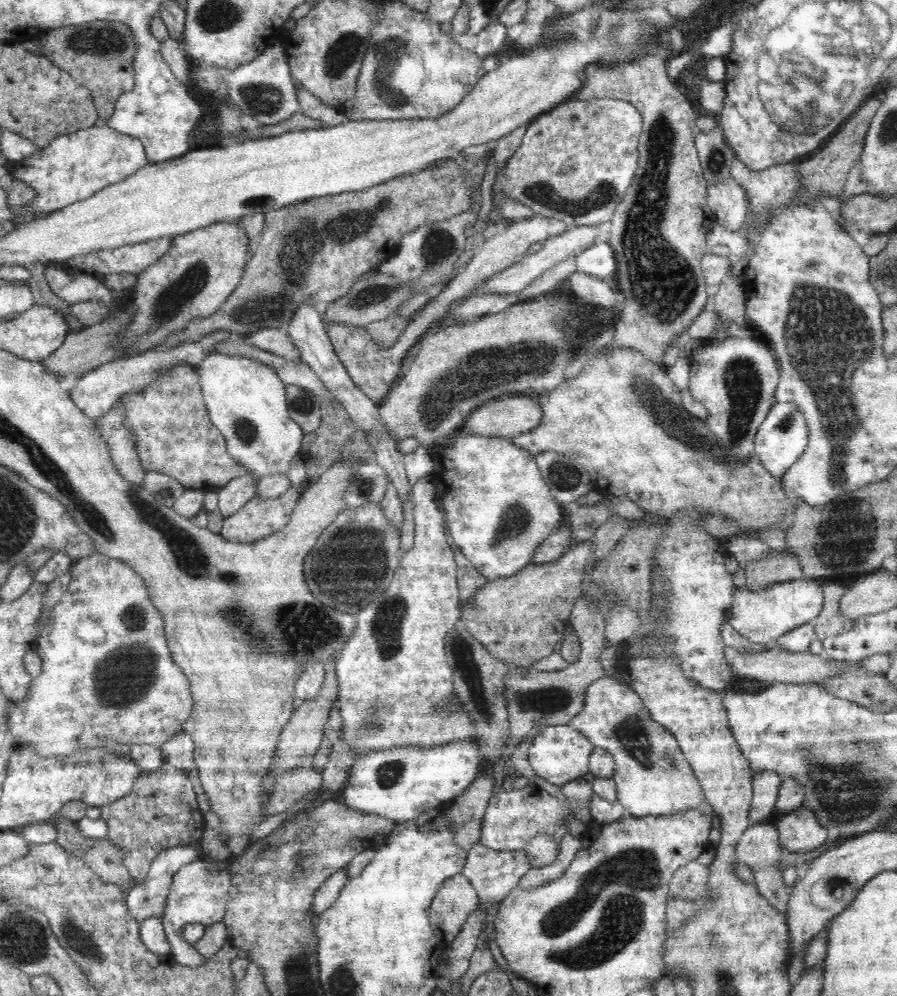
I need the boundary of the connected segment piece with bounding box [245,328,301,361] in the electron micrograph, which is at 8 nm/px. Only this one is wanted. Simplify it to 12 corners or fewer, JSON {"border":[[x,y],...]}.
{"border":[[280,329],[249,330],[245,337],[260,350],[300,361],[292,337]]}

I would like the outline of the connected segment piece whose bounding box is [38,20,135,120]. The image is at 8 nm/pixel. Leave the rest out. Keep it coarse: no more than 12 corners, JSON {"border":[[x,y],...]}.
{"border":[[121,22],[48,29],[46,58],[92,93],[108,120],[135,85]]}

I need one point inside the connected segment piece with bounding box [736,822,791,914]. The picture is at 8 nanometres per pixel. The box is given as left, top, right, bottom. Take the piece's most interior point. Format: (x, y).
(759, 847)

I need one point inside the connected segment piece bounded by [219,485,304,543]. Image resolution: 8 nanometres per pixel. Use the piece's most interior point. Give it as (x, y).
(261, 517)

